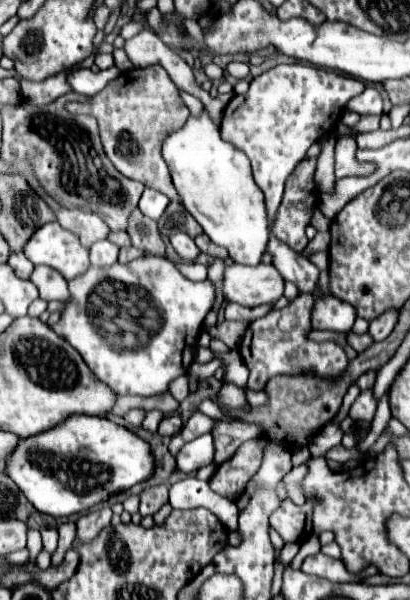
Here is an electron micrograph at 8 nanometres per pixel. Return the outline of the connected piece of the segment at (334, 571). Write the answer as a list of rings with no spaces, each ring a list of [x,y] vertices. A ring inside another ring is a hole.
[[[316,554],[316,556],[308,556],[302,562],[302,572],[318,576],[318,578],[326,578],[330,582],[362,582],[364,578],[368,578],[380,570],[378,570],[378,566],[370,564],[366,568],[362,568],[362,572],[352,574],[346,570],[342,560],[334,560],[326,554]]]

